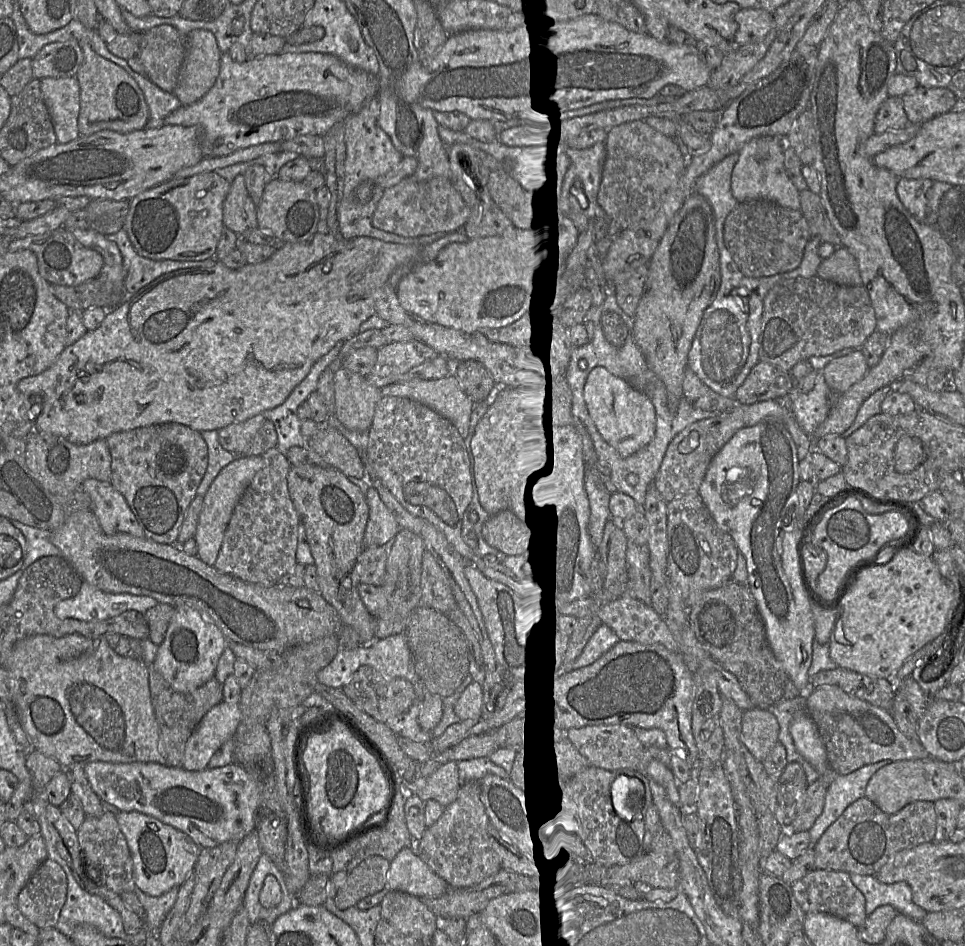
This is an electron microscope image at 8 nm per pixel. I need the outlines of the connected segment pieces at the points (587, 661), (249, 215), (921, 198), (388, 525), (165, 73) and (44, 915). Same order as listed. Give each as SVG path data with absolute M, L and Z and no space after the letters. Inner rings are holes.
M602 624L591 636L583 652L568 666L568 672L593 664L619 641L616 633Z
M237 175L223 203L223 224L241 237L247 230L258 227L256 206L247 191L244 175Z
M900 178L896 192L904 207L919 221L926 219L926 208L930 209L926 192L932 187L930 179Z
M372 485L368 488L365 498L369 515L363 539L364 548L388 546L399 531L399 524Z
M160 25L142 33L137 57L144 67L144 75L162 90L173 93L186 50L185 35L171 25Z
M47 858L20 891L16 907L39 929L55 928L66 895L64 870Z

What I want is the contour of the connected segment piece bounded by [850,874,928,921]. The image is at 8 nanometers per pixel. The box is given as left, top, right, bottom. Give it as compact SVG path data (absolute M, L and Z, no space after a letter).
M850 874L850 877L865 897L867 915L884 905L891 905L899 913L916 921L922 921L928 914L925 909L914 903L911 887L904 881L885 884L875 875Z

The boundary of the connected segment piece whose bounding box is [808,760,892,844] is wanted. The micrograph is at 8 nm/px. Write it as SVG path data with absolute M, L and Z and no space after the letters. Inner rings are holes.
M882 760L865 765L847 775L835 776L827 790L823 811L808 830L813 844L851 804L865 797L866 786L871 776L890 763L892 762Z

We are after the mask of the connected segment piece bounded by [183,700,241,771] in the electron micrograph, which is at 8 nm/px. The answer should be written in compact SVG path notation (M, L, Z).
M222 700L212 707L186 742L183 768L188 771L206 769L215 752L227 740L234 738L240 721L239 704Z

